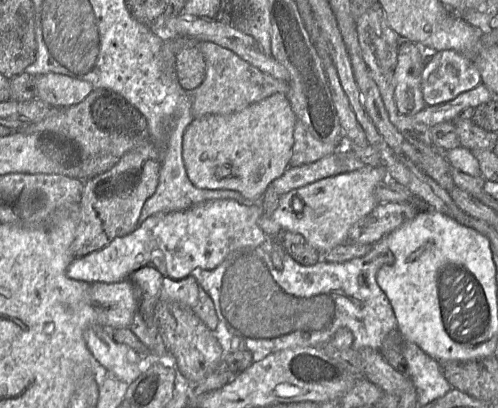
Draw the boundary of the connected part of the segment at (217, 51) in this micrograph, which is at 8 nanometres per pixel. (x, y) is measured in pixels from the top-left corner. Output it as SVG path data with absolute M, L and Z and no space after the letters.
M198 42L202 52L206 73L203 82L196 89L188 91L193 118L211 114L227 115L243 110L272 94L288 92L288 83L267 74L249 64L231 50L213 42Z

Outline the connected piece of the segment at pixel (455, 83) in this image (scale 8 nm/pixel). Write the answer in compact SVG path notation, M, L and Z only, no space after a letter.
M429 50L429 55L421 75L421 90L426 105L448 102L481 84L480 72L470 58L454 50Z

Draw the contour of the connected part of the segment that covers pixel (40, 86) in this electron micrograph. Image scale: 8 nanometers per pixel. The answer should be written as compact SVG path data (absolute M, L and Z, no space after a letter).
M62 74L36 76L37 99L54 107L70 107L83 101L95 88L91 83Z

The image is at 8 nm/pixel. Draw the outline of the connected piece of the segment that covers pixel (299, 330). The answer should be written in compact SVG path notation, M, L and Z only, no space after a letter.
M385 238L372 244L366 255L342 263L320 260L314 265L303 266L286 252L281 268L274 265L263 246L243 247L230 252L216 268L196 268L192 275L213 300L219 320L225 323L233 335L244 340L256 362L284 349L319 347L330 342L341 328L352 332L352 348L380 349L386 336L398 329L398 323L389 299L377 283L376 275L381 267L391 265L394 259Z

